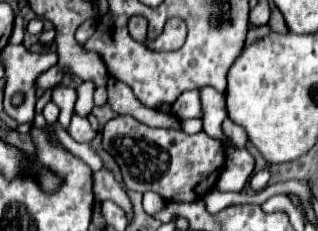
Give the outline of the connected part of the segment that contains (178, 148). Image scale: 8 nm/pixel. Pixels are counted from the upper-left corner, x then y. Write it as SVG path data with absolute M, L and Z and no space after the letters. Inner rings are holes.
M115 116L101 130L101 146L115 158L123 172L123 182L135 192L157 192L169 202L195 202L205 198L217 184L225 168L229 148L245 148L247 134L241 126L223 120L225 140L211 138L205 130L189 136L173 128L149 128L135 118Z

